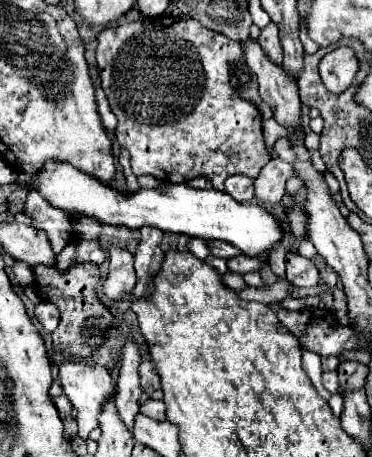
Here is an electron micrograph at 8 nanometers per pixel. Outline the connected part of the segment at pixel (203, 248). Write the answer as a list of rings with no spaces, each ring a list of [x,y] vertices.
[[[189,239],[187,249],[191,255],[195,255],[197,259],[207,259],[207,243],[203,239]]]

